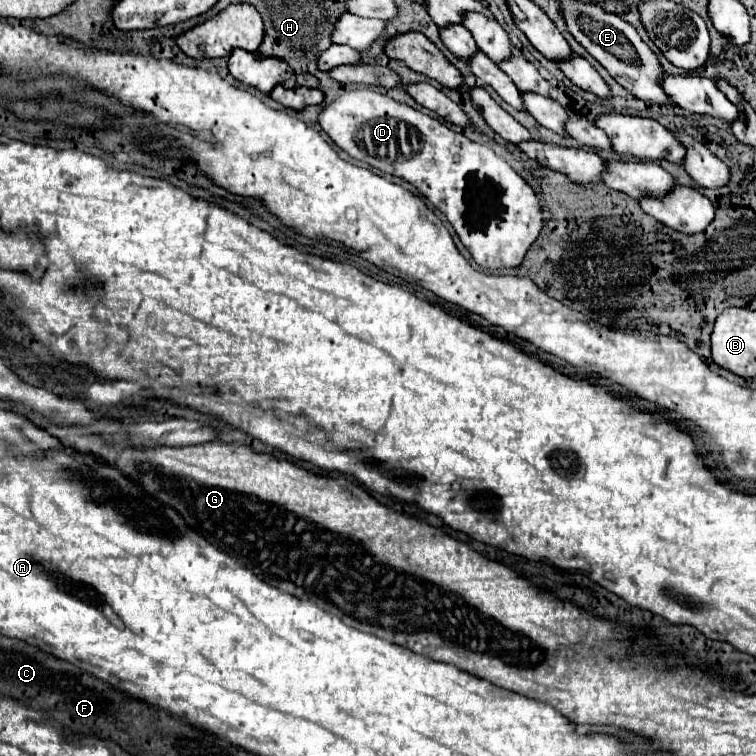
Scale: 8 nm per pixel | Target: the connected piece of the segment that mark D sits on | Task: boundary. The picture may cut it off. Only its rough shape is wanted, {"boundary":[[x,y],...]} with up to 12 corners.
{"boundary":[[369,89],[319,125],[417,187],[483,269],[521,265],[543,219],[489,147]]}

